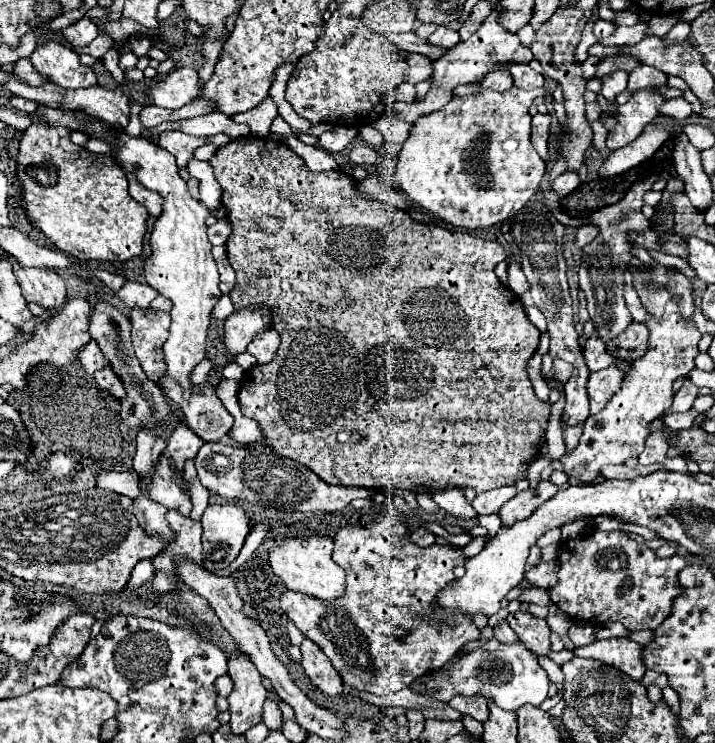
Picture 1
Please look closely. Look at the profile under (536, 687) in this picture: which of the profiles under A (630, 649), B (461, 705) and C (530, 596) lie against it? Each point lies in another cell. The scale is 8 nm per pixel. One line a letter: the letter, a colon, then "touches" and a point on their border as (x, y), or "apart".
A: apart
B: touches (468, 696)
C: apart

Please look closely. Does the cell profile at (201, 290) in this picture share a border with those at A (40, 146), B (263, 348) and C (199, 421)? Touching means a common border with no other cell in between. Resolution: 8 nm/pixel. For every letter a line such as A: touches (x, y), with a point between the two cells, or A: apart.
A: touches (118, 163)
B: apart
C: touches (181, 387)

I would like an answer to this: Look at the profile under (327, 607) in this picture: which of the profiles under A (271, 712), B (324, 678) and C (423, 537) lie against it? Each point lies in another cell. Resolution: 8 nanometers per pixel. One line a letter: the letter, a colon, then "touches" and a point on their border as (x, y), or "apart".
A: apart
B: touches (326, 656)
C: touches (419, 546)

